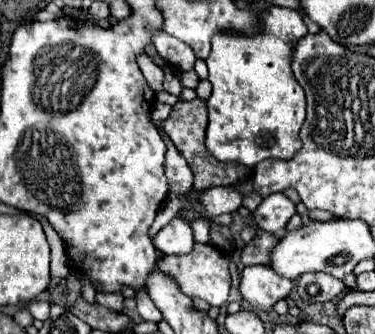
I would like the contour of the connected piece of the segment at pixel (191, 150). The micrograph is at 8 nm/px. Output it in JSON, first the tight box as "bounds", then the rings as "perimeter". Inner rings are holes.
{"bounds":[151,98,249,190],"perimeter":[[[195,98],[191,102],[177,102],[175,106],[169,104],[161,104],[157,102],[151,110],[151,120],[153,122],[163,122],[165,132],[169,134],[169,138],[173,140],[173,144],[177,146],[177,150],[183,154],[183,158],[187,160],[191,172],[193,172],[193,188],[199,190],[207,190],[211,186],[233,186],[237,182],[243,182],[249,178],[249,170],[243,168],[241,164],[231,164],[231,162],[217,162],[209,150],[205,148],[205,130],[207,130],[207,102],[201,98]],[[169,116],[169,118],[167,118]]]}

